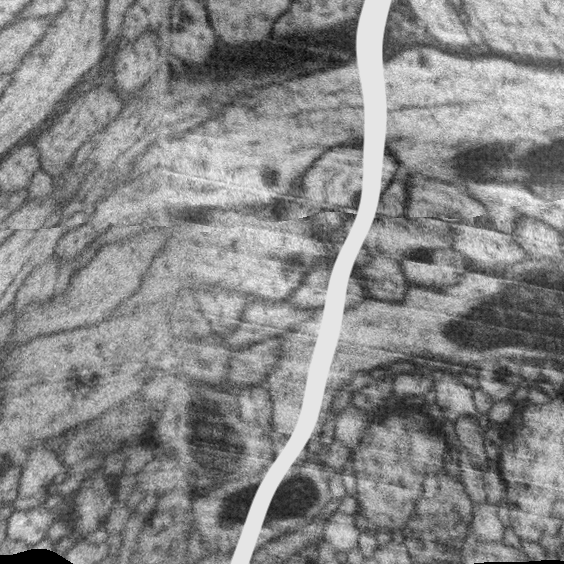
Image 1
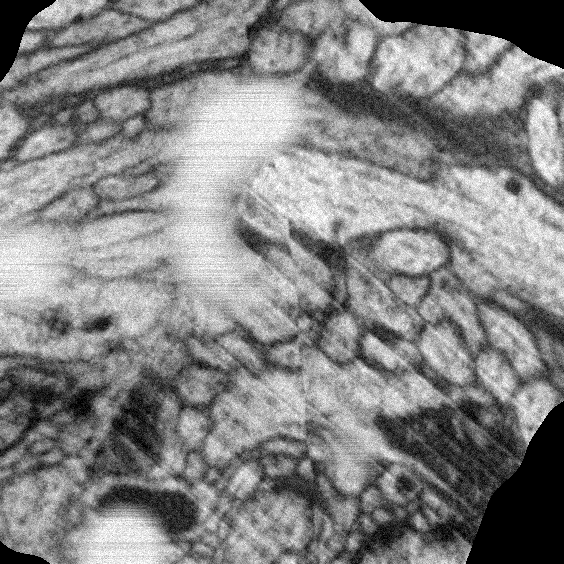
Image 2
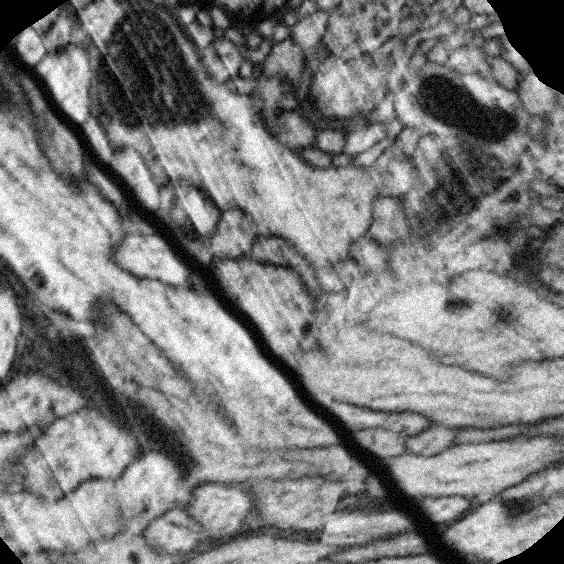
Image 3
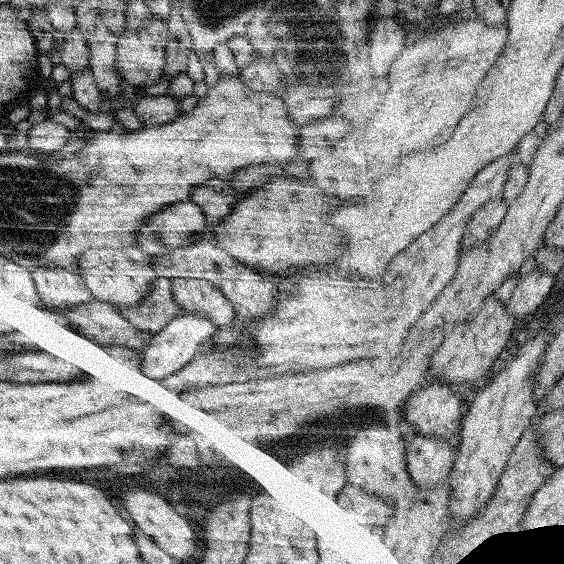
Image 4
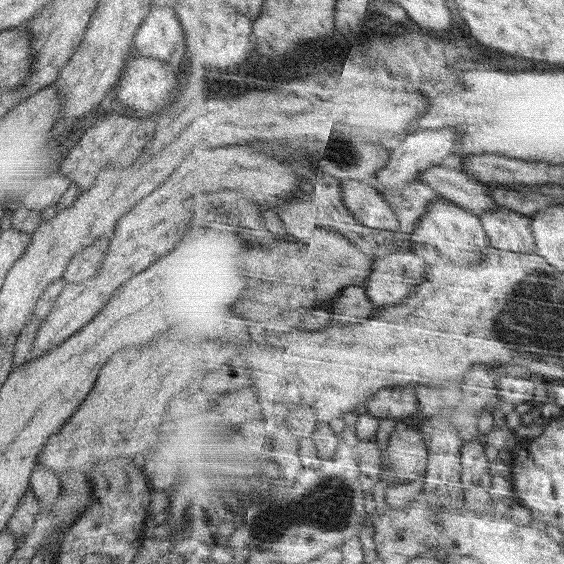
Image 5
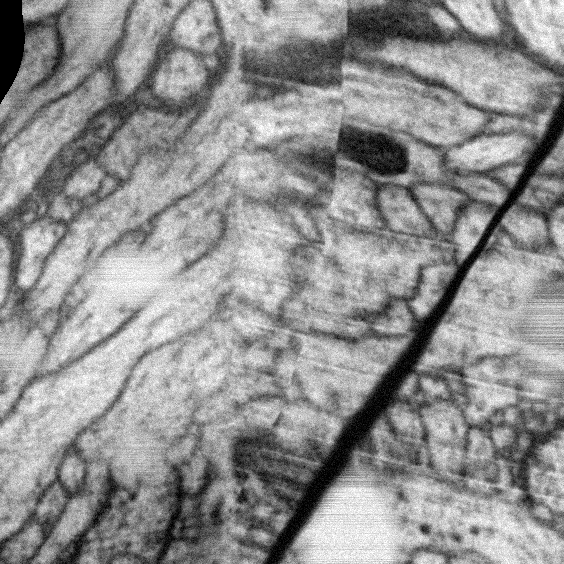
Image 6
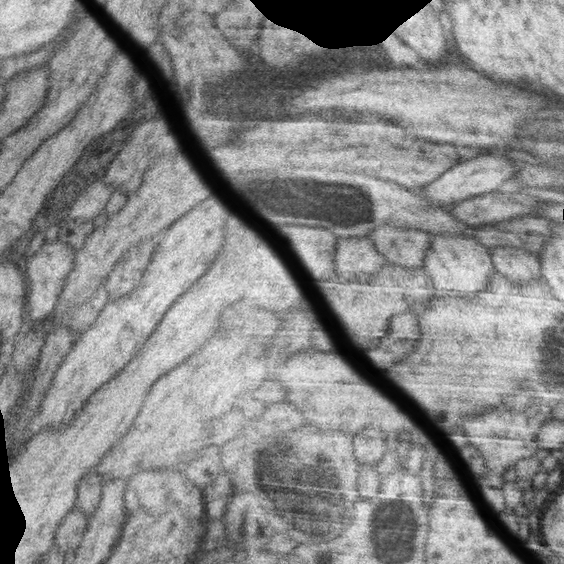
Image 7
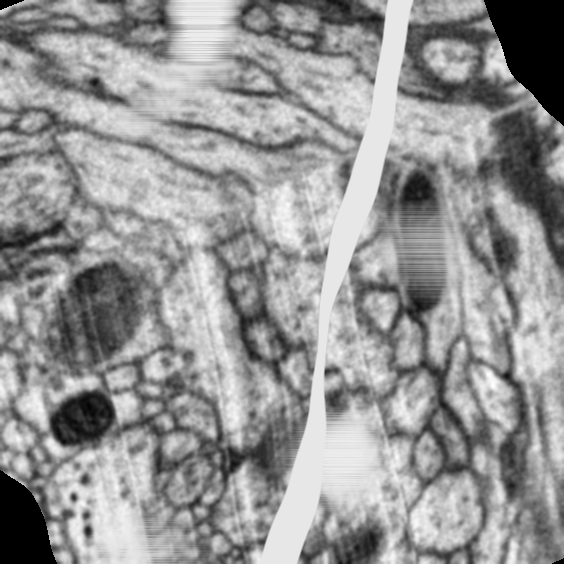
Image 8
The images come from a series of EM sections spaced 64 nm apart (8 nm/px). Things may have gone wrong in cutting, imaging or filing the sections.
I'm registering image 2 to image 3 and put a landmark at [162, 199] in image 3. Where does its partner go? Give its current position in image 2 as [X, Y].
[411, 346]

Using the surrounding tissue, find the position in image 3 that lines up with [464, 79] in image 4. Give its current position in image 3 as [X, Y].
[503, 341]

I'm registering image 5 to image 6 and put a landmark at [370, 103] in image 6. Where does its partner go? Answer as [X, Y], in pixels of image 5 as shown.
[322, 119]

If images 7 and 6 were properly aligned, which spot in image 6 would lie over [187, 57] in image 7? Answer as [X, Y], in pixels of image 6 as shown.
[229, 8]

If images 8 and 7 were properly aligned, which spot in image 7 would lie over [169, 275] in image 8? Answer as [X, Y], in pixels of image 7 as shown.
[287, 406]

